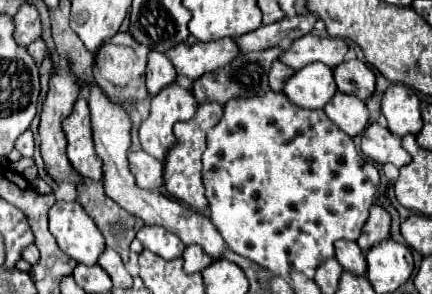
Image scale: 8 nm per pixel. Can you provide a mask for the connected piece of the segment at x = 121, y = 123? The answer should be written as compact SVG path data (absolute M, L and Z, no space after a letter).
M92 85L92 89L90 89L88 103L90 103L90 113L92 113L96 153L104 161L106 195L112 197L118 205L122 205L128 213L140 217L146 225L160 225L166 231L178 235L186 245L200 245L204 249L204 253L208 253L212 259L220 259L224 255L224 251L228 249L228 245L224 243L224 239L220 237L216 227L212 227L212 223L206 215L186 207L184 203L180 203L172 197L162 195L160 191L146 191L134 183L134 175L130 173L128 159L126 159L128 147L130 147L130 119L128 119L124 107L116 107L114 103L108 103L108 99L104 99L104 93L96 85Z

